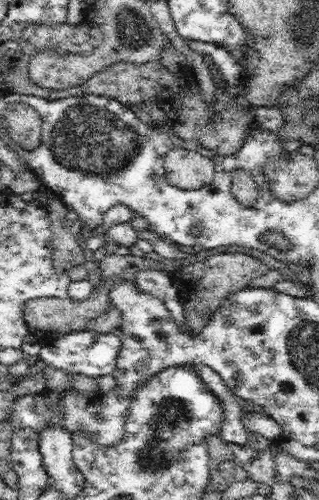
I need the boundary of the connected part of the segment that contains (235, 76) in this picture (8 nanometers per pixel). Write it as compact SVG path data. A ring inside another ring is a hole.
M185 39L184 42L186 42L186 45L190 49L194 49L194 51L202 54L202 56L203 54L209 54L219 68L219 71L223 74L226 84L230 86L239 86L239 84L242 84L244 65L236 57L232 57L230 51L214 43L204 43L189 39Z

